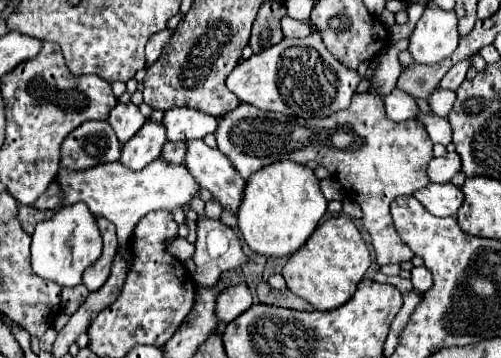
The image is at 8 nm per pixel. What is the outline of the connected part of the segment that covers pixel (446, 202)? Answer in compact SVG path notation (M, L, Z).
M430 183L424 189L416 191L414 197L432 213L438 217L448 217L448 215L456 215L456 211L460 209L464 195L462 189L454 187L452 183L446 185L438 185L438 183Z

